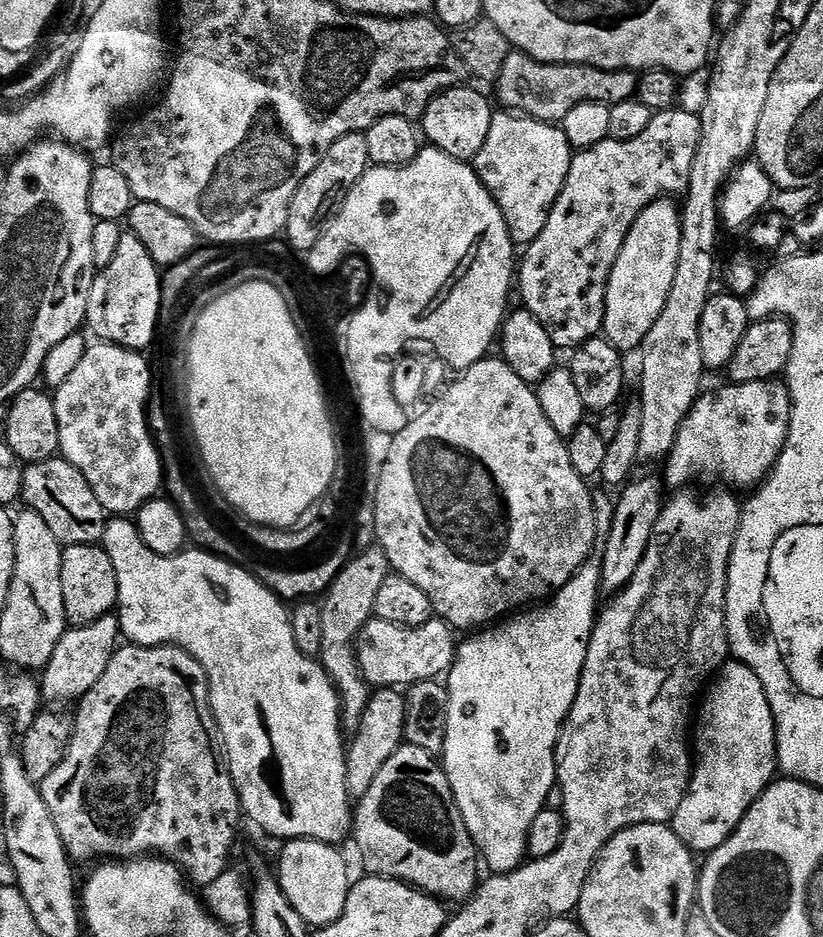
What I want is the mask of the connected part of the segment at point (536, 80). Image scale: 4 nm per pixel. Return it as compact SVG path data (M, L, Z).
M513 51L506 58L506 66L502 66L502 74L494 81L496 88L495 99L500 99L499 107L513 114L529 116L547 124L559 125L582 102L598 102L599 104L613 105L633 99L640 90L640 76L631 68L609 70L607 68L589 68L587 64L543 64L524 52Z

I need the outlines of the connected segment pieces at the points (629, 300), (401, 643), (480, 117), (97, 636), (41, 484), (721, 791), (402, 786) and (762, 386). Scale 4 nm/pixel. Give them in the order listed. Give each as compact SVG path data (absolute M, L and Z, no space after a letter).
M668 198L656 200L638 216L608 279L602 332L622 354L643 345L662 314L662 306L666 306L666 298L670 298L674 270L678 270L678 250L682 246L682 212L672 204L675 203Z
M373 618L356 636L356 661L364 679L377 689L395 689L402 686L400 684L411 686L423 680L435 680L443 677L456 660L458 640L452 635L453 629L439 618L413 628Z
M464 87L447 88L428 103L422 117L422 136L431 147L450 154L450 158L472 162L475 161L478 150L482 150L482 146L485 145L486 134L490 134L494 104L478 89Z
M116 614L98 618L98 622L90 622L81 628L69 627L68 631L62 634L58 646L54 646L54 654L50 662L42 669L41 697L45 701L72 700L76 702L81 696L94 690L94 686L98 686L98 678L106 674L106 666L110 666L110 658L116 653L121 636L120 618Z
M53 458L43 460L37 464L29 464L24 470L24 481L22 482L22 500L31 511L42 514L42 522L54 530L54 538L58 538L61 545L69 544L100 544L104 538L104 525L106 513L102 502L98 502L98 494L90 490L90 482L82 478L82 474L69 460Z
M735 658L729 659L707 685L694 716L692 780L682 798L682 806L678 806L670 822L674 834L678 834L680 841L691 848L693 853L707 854L714 851L735 834L737 826L750 810L752 803L773 783L777 772L776 719L766 690L758 674L754 674L750 666Z
M404 742L378 770L378 776L374 778L370 790L355 805L354 840L355 836L356 844L360 847L360 856L368 867L367 871L373 876L401 880L441 902L467 901L478 887L476 844L470 838L470 830L466 830L466 822L456 805L448 775L444 773L437 757L426 754L426 750L418 750L418 746Z
M774 379L729 383L727 387L717 392L705 391L697 398L690 414L686 414L678 438L674 438L674 450L670 450L663 465L662 476L669 489L684 490L695 480L721 476L729 489L752 490L763 484L775 468L792 421L792 399L787 383Z

